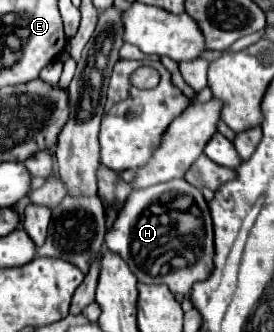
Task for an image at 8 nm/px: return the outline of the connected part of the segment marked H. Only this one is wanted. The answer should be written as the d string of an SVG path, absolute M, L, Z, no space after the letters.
M169 180L143 190L133 190L123 210L119 212L113 228L105 236L105 246L117 252L141 284L167 284L173 294L191 292L193 282L205 280L213 272L213 224L209 206L199 188L187 180Z

